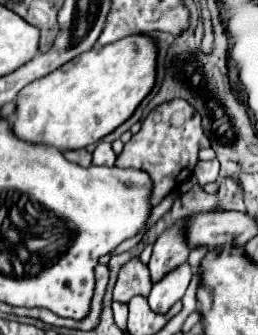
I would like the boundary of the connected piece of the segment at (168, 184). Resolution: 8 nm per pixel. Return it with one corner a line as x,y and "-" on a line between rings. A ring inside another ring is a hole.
169,100
159,104
155,110
149,112
149,116
143,120
141,130
133,134
133,138
125,144
123,152
117,158
117,166
121,168
139,168
149,172
153,180
153,206
161,202
165,194
169,194
175,186
185,182
195,164
199,162
199,150
209,146
209,138
203,134
201,128
201,116
195,108
191,108
185,100
-
175,114
179,120
175,122

